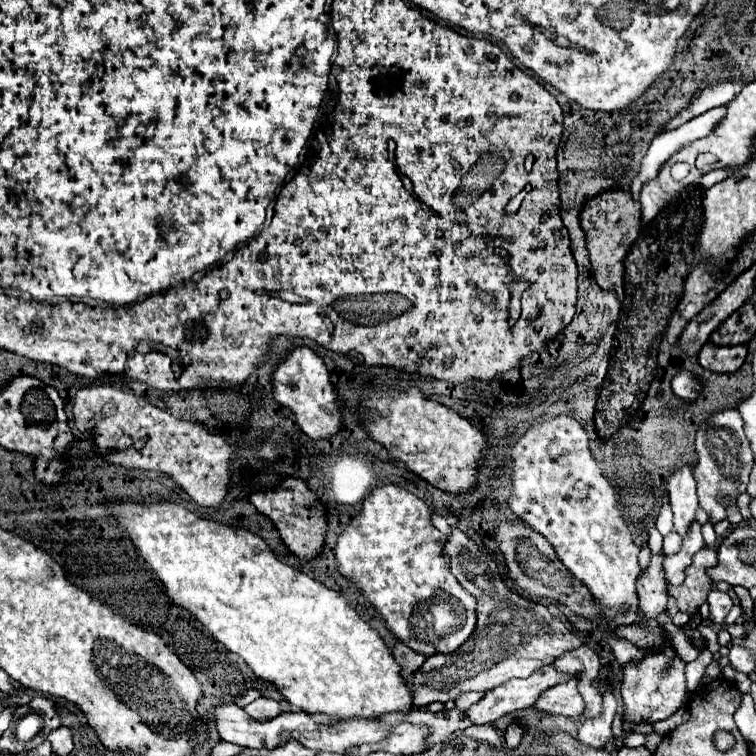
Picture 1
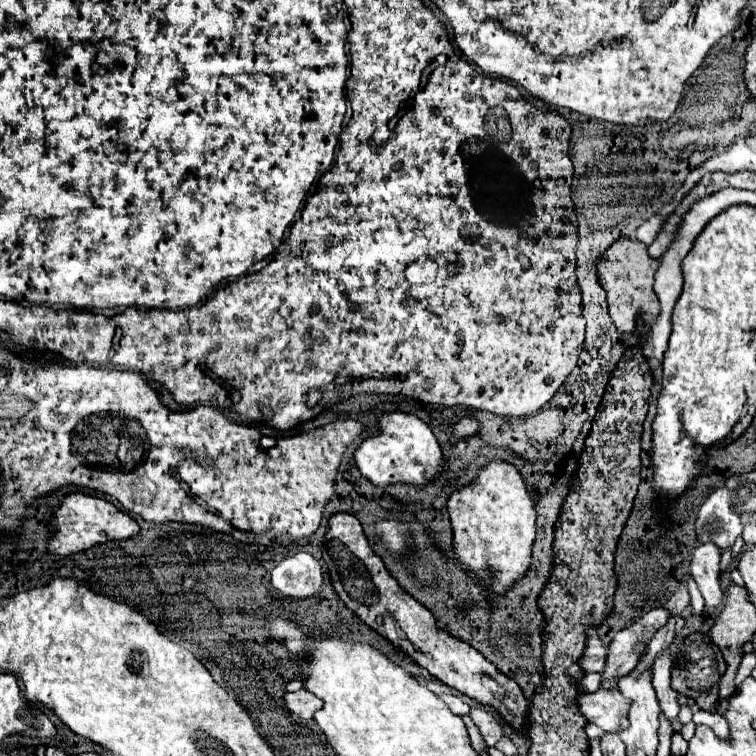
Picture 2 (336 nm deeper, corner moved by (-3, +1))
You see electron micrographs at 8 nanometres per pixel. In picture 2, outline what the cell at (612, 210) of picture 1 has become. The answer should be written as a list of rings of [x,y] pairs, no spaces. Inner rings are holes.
[[[627,237],[617,239],[599,261],[601,285],[607,291],[609,315],[621,333],[635,333],[637,319],[643,323],[653,321],[659,315],[659,301],[653,291],[653,275],[659,269],[659,261],[647,255],[647,247]]]

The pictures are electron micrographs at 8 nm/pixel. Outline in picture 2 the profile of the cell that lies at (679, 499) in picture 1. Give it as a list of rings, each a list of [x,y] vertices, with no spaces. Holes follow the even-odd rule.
[[[697,541],[693,549],[693,561],[691,561],[691,575],[695,583],[699,585],[699,591],[705,599],[705,617],[713,615],[721,603],[723,603],[723,589],[719,581],[719,549],[715,543],[703,543]]]

